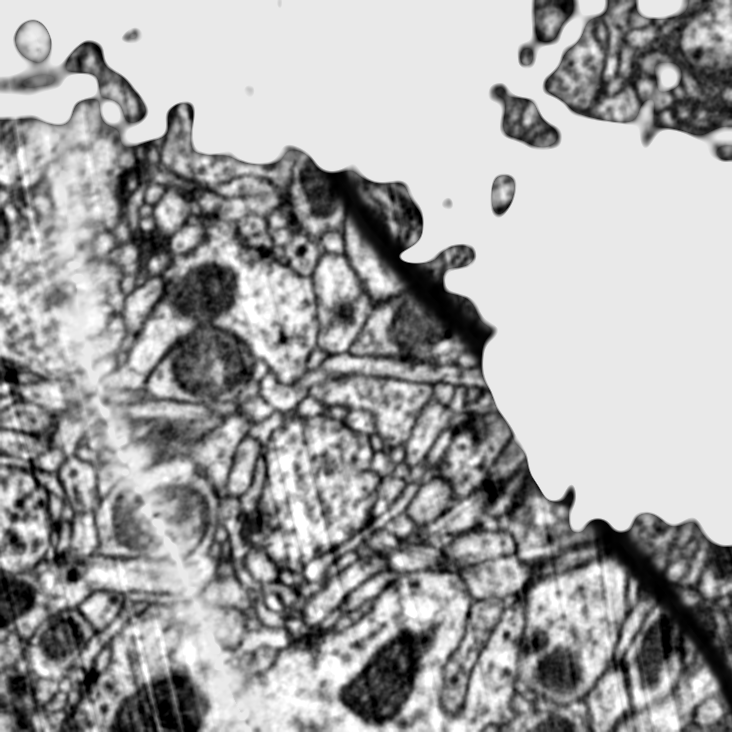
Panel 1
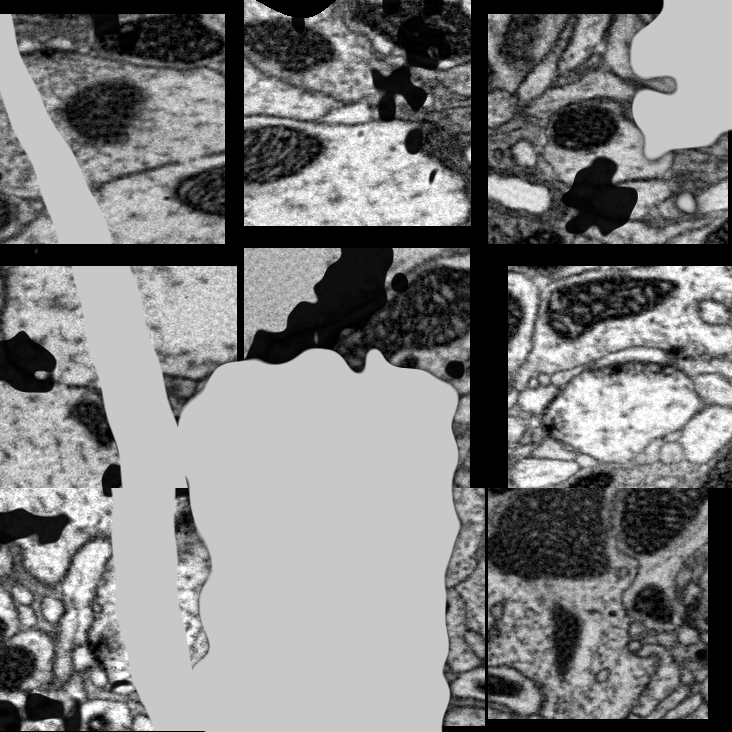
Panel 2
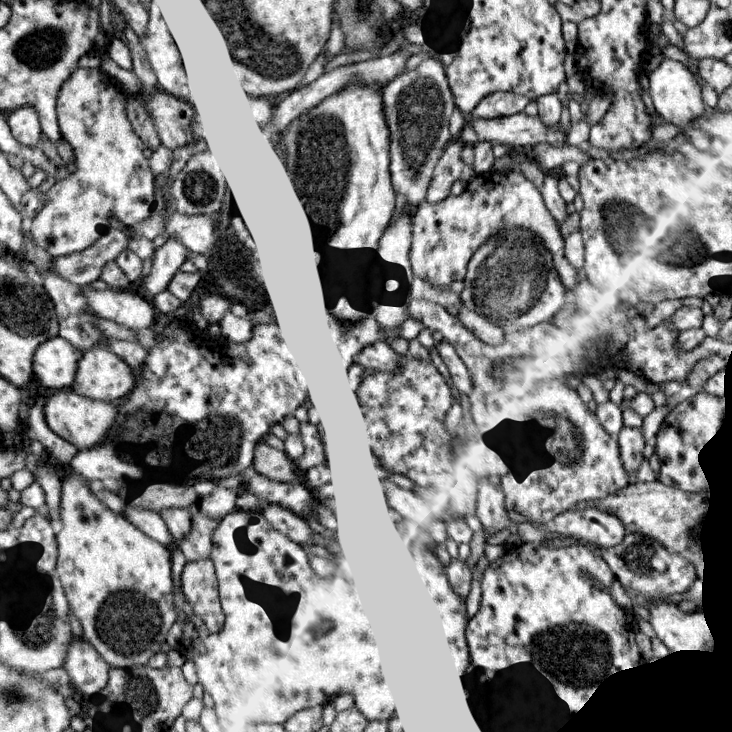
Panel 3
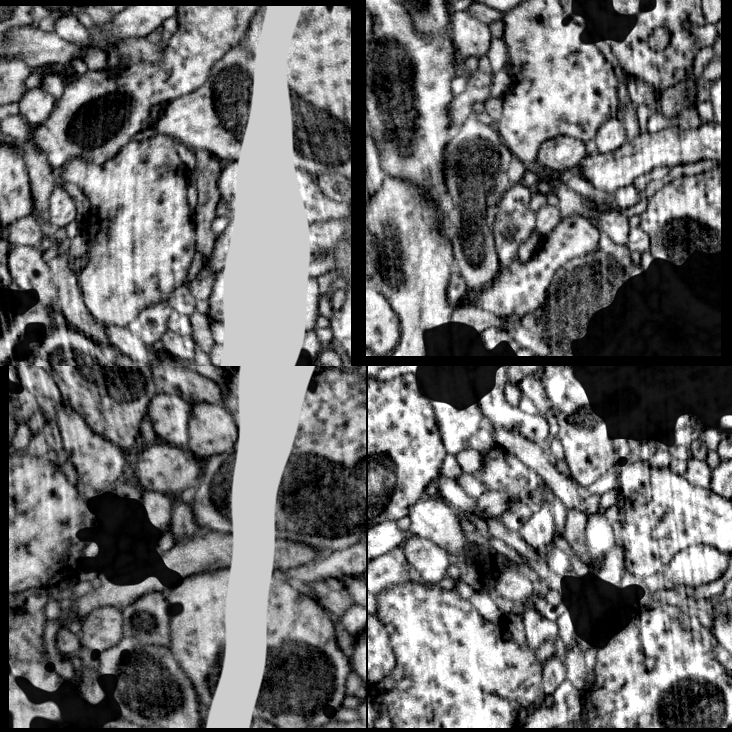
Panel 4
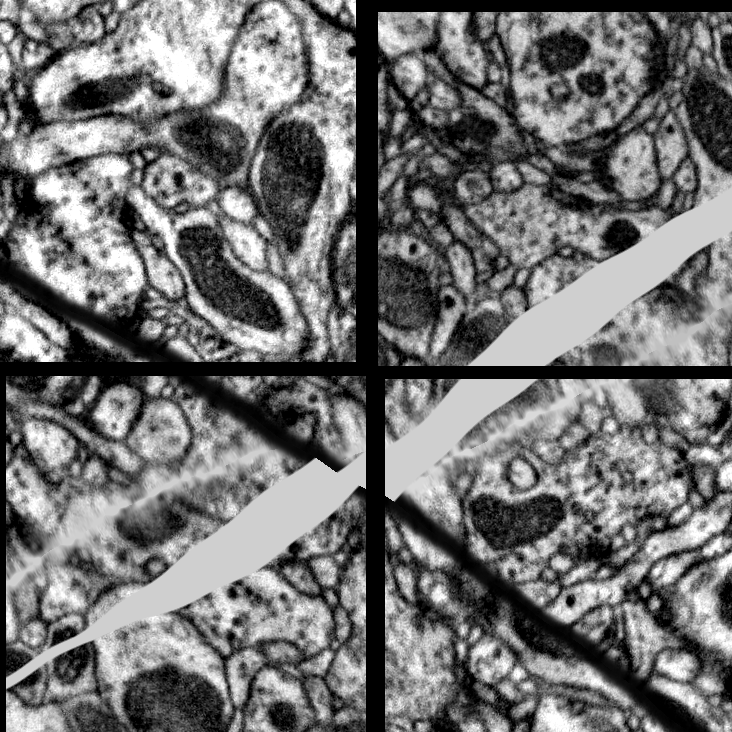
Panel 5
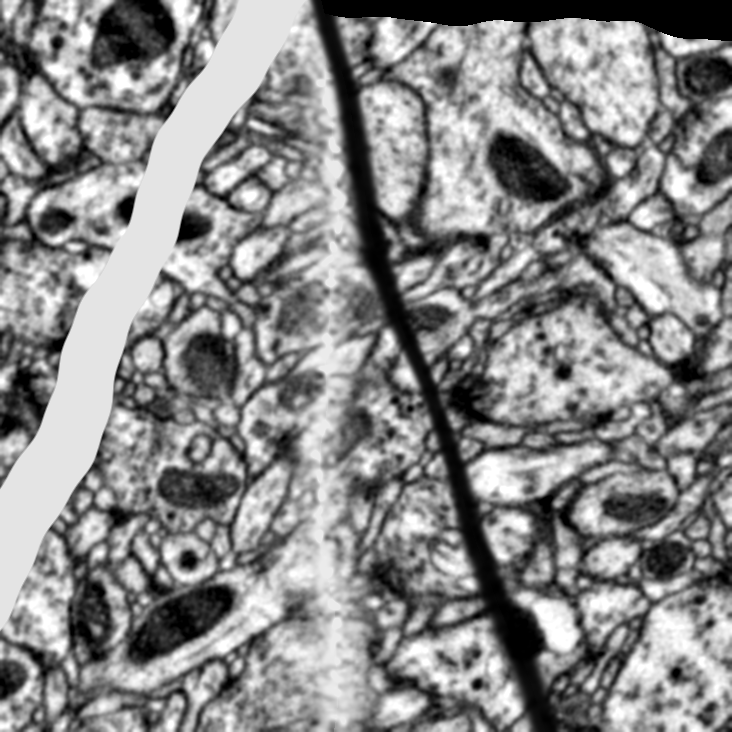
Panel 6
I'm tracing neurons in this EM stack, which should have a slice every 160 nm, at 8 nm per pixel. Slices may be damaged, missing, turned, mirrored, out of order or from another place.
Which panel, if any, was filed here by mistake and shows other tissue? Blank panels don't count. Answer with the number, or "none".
2

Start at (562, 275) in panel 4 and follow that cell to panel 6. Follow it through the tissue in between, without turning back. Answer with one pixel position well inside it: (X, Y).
(198, 365)

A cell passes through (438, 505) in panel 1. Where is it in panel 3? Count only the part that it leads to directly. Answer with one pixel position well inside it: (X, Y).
(273, 463)

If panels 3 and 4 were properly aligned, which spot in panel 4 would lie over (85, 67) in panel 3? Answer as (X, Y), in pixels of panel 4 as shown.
(129, 142)

